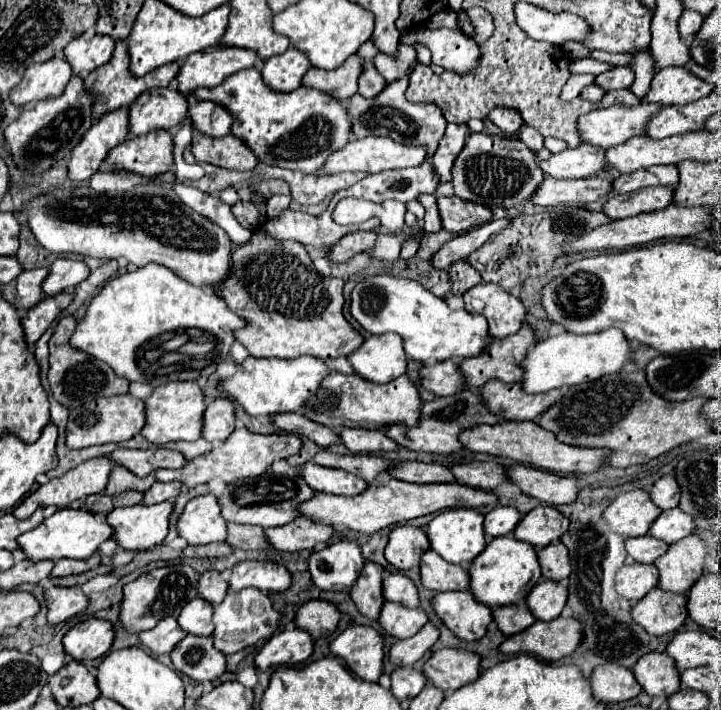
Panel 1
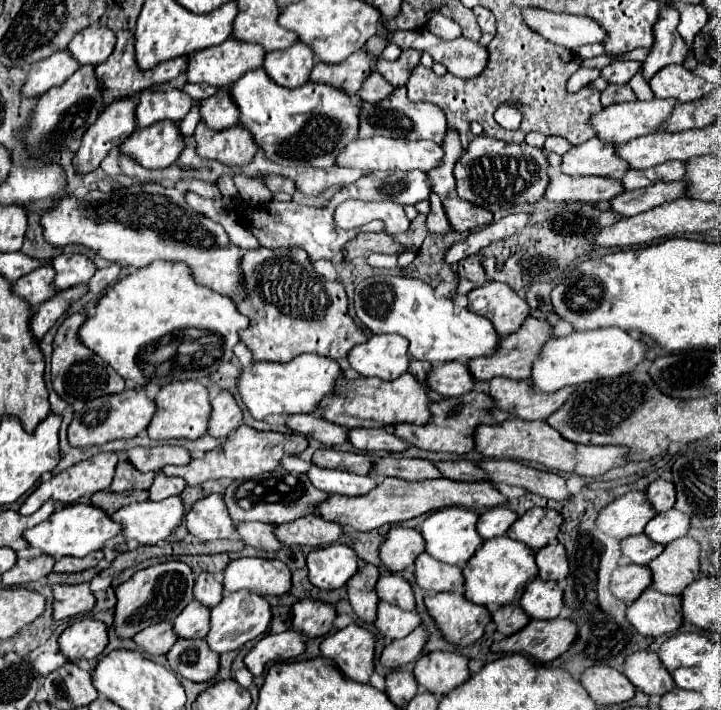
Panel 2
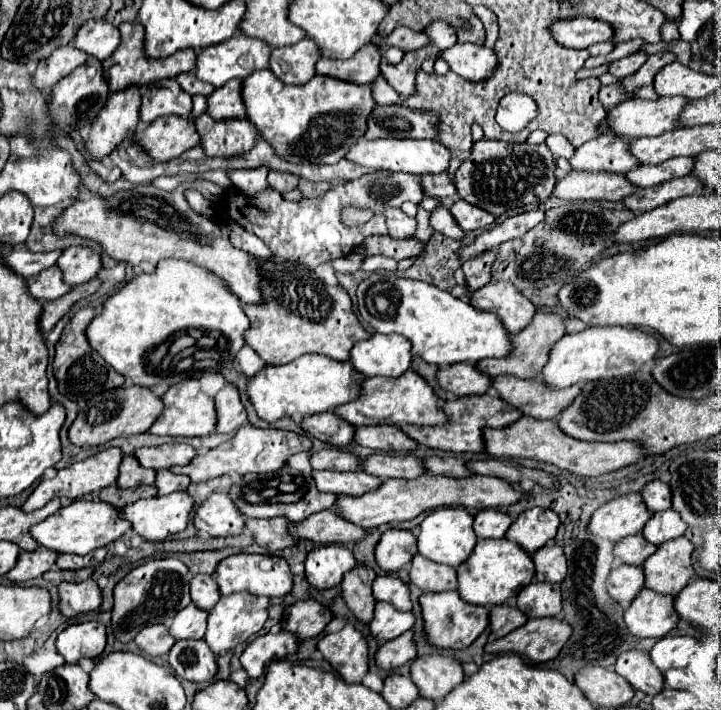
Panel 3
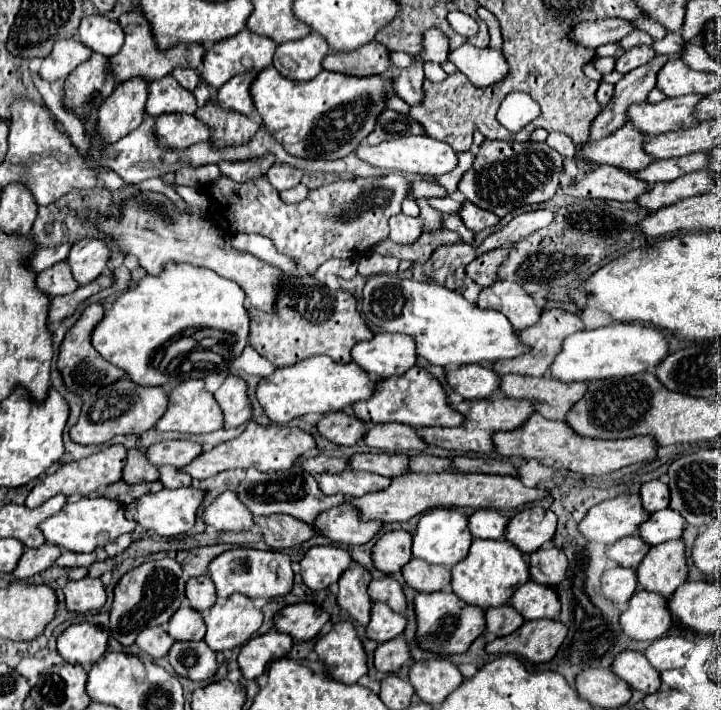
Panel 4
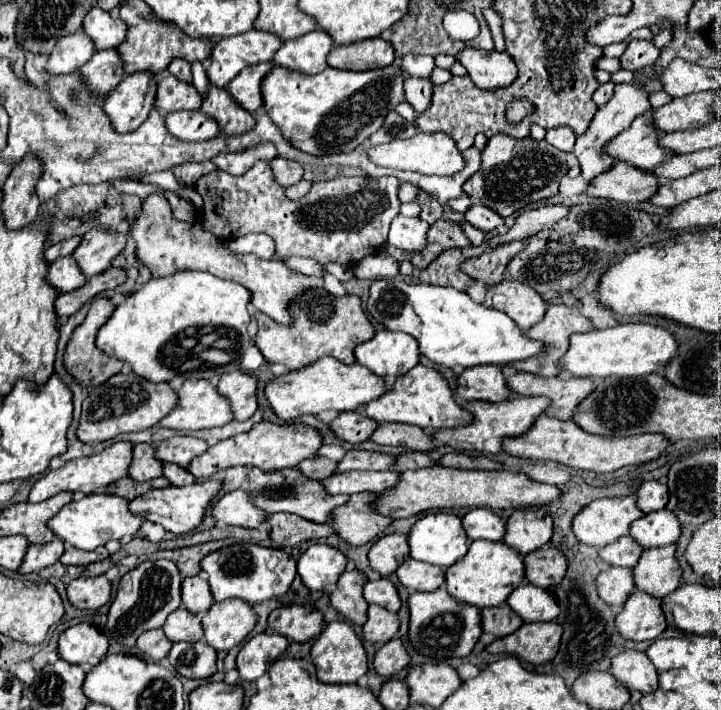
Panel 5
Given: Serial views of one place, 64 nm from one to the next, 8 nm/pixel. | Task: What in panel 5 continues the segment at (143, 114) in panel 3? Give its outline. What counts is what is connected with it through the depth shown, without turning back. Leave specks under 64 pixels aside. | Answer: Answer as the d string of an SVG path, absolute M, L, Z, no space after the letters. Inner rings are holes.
M172 74L158 82L158 94L154 106L158 106L164 114L176 110L200 110L200 102L202 94L194 88L192 82L172 78Z

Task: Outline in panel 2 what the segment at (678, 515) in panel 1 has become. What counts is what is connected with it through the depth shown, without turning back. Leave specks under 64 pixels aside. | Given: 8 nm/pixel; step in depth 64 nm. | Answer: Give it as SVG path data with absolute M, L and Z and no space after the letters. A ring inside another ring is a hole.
M668 510L668 512L660 512L656 514L644 528L644 534L652 540L652 542L658 542L658 544L668 544L676 538L682 538L686 536L690 528L690 520L688 516L684 516L682 512L678 510Z

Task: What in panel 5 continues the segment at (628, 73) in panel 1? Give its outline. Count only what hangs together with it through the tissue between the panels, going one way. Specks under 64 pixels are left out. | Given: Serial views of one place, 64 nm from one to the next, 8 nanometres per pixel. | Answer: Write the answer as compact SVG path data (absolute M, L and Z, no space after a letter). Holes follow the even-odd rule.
M630 40L620 62L624 70L640 70L656 62L660 50L650 40Z

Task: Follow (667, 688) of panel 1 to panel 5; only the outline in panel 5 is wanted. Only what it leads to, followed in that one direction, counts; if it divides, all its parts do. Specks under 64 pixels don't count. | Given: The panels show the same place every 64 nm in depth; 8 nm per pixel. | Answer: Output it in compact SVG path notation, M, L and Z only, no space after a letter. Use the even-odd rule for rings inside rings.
M636 650L620 652L616 658L612 658L610 672L626 688L638 690L642 694L654 692L658 688L658 672L644 652Z

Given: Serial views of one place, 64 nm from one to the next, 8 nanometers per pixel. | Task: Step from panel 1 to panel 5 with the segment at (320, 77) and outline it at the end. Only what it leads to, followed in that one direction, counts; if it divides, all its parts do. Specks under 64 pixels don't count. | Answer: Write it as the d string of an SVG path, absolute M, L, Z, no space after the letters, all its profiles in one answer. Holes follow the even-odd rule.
M382 38L352 42L352 46L334 46L328 54L328 66L342 70L372 70L392 64L396 52Z

